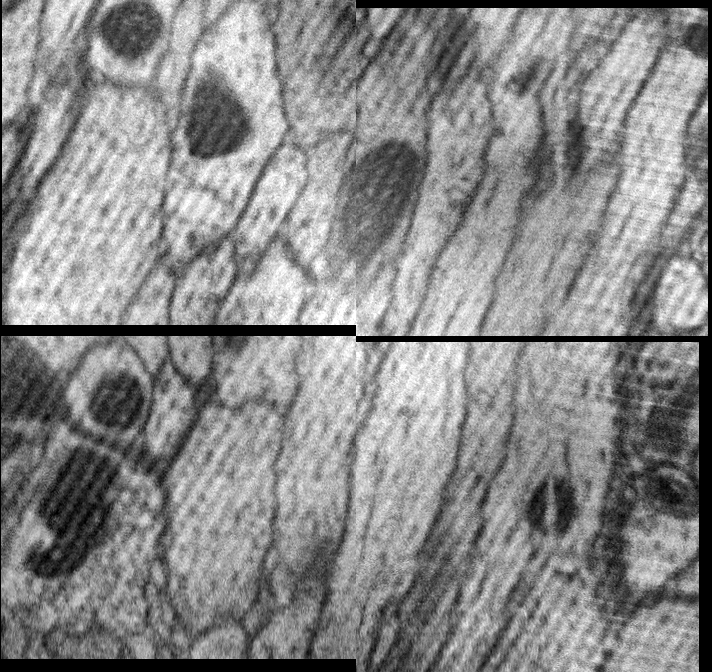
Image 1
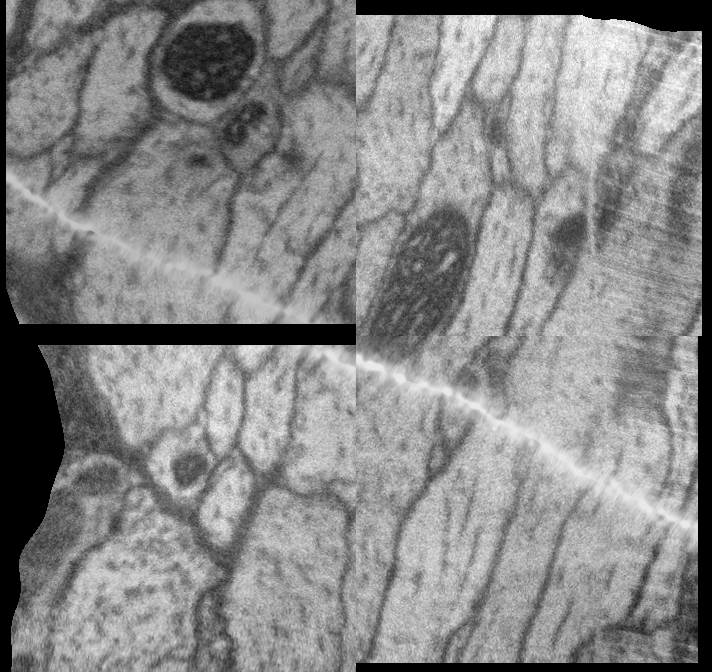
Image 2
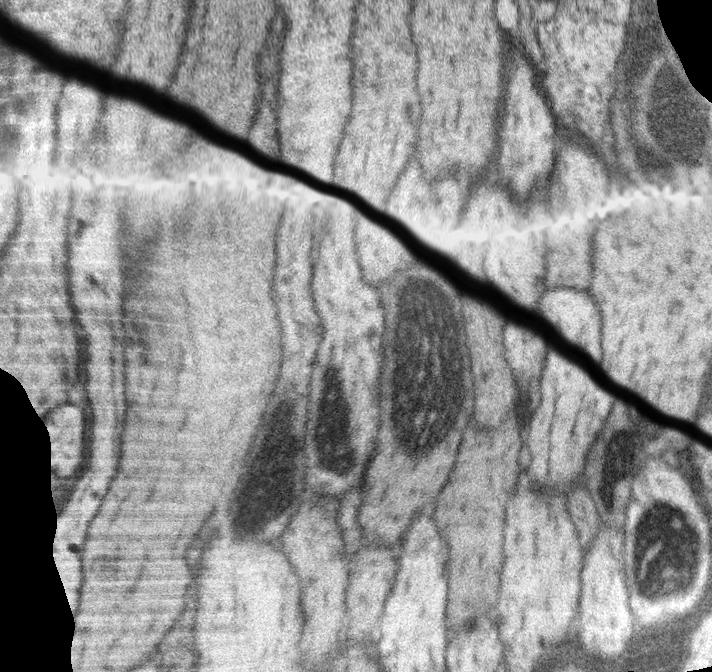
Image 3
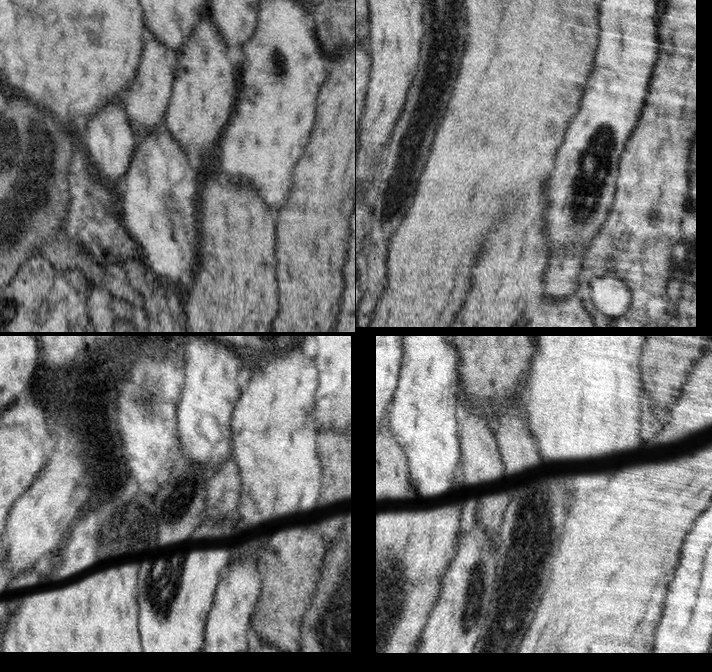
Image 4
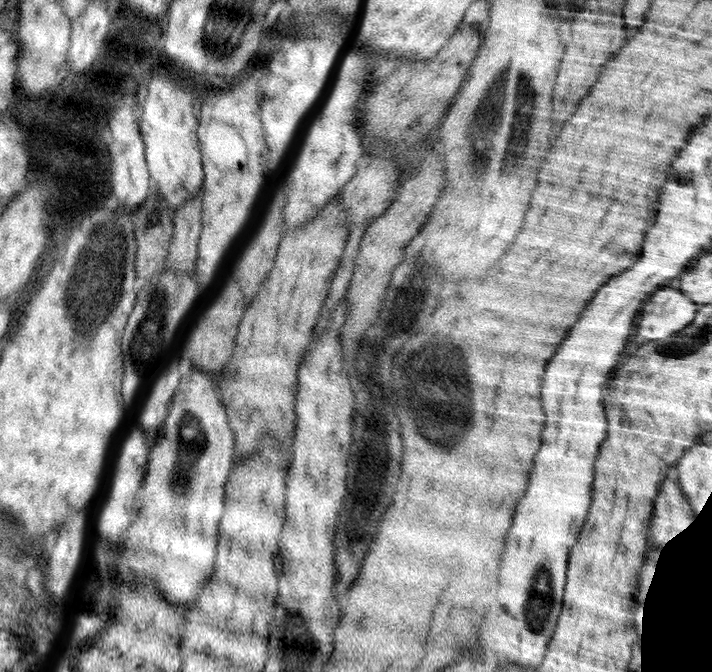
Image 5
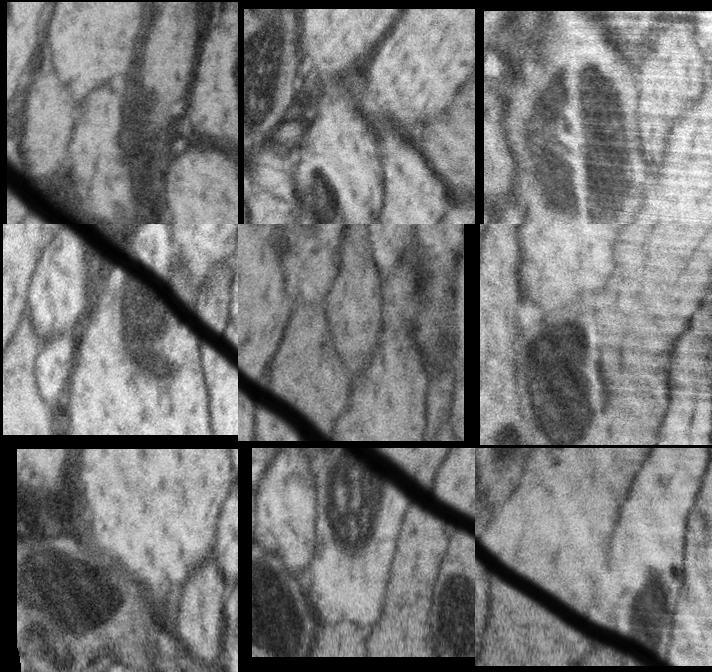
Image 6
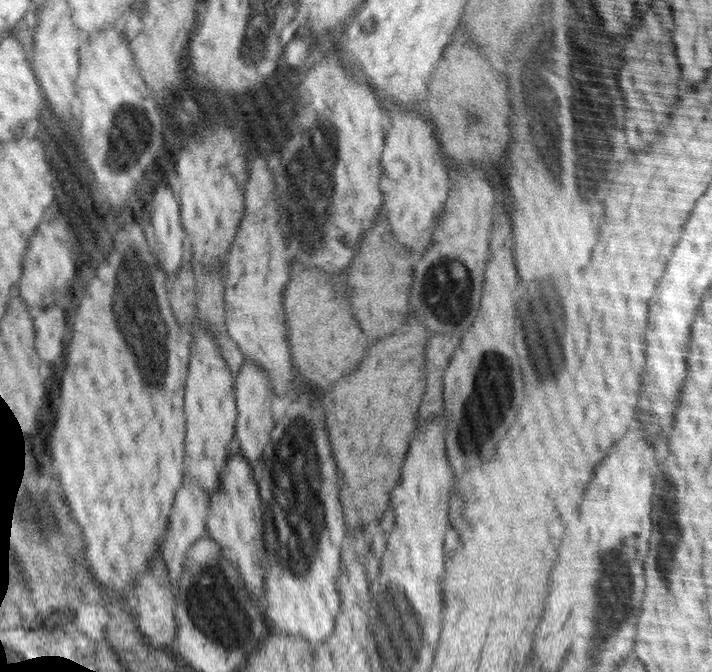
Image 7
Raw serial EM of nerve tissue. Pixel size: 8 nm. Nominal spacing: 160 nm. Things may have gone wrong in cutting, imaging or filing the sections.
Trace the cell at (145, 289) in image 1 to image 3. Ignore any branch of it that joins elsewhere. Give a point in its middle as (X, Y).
(568, 258)

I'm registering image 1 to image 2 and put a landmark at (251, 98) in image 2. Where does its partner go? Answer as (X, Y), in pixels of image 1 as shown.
(176, 74)

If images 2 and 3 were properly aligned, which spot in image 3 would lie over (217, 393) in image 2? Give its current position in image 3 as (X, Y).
(597, 284)

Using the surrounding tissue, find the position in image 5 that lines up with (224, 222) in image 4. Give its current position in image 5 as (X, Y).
(123, 570)

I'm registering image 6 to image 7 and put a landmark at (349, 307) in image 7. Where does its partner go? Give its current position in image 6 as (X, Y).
(341, 378)

